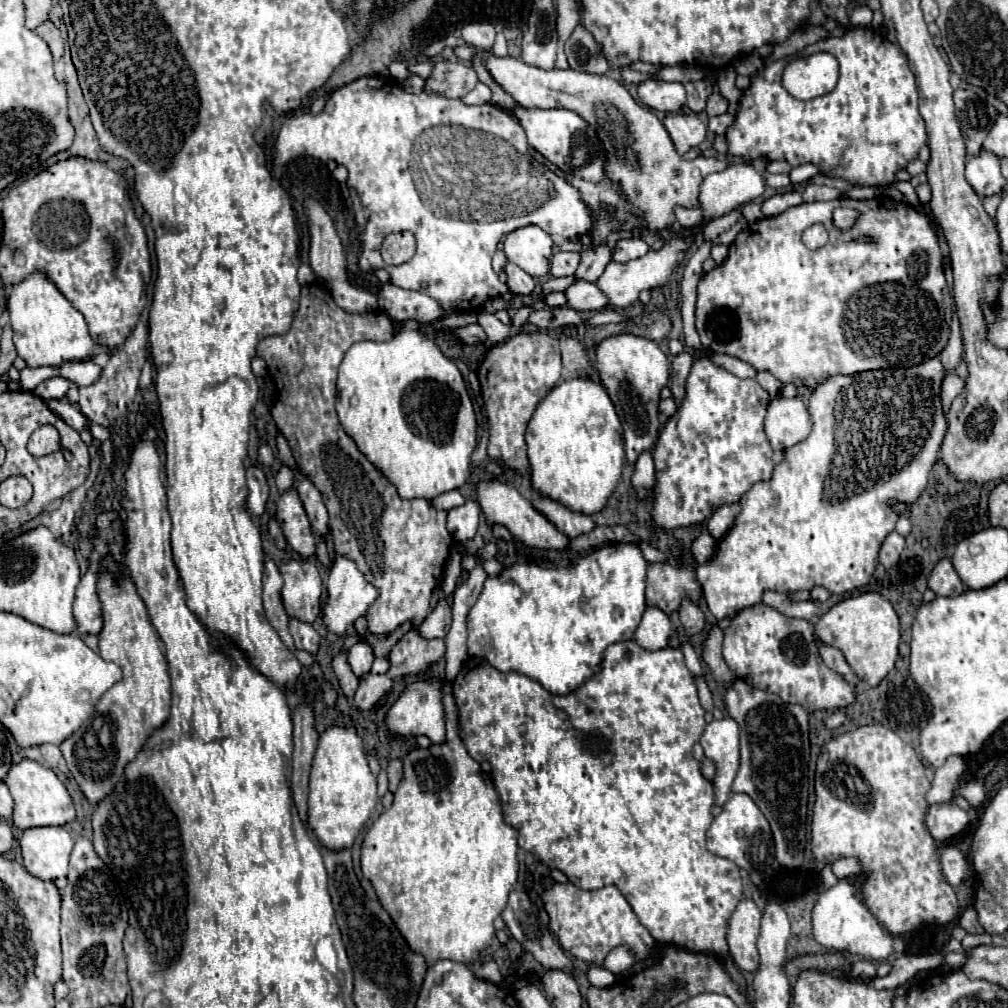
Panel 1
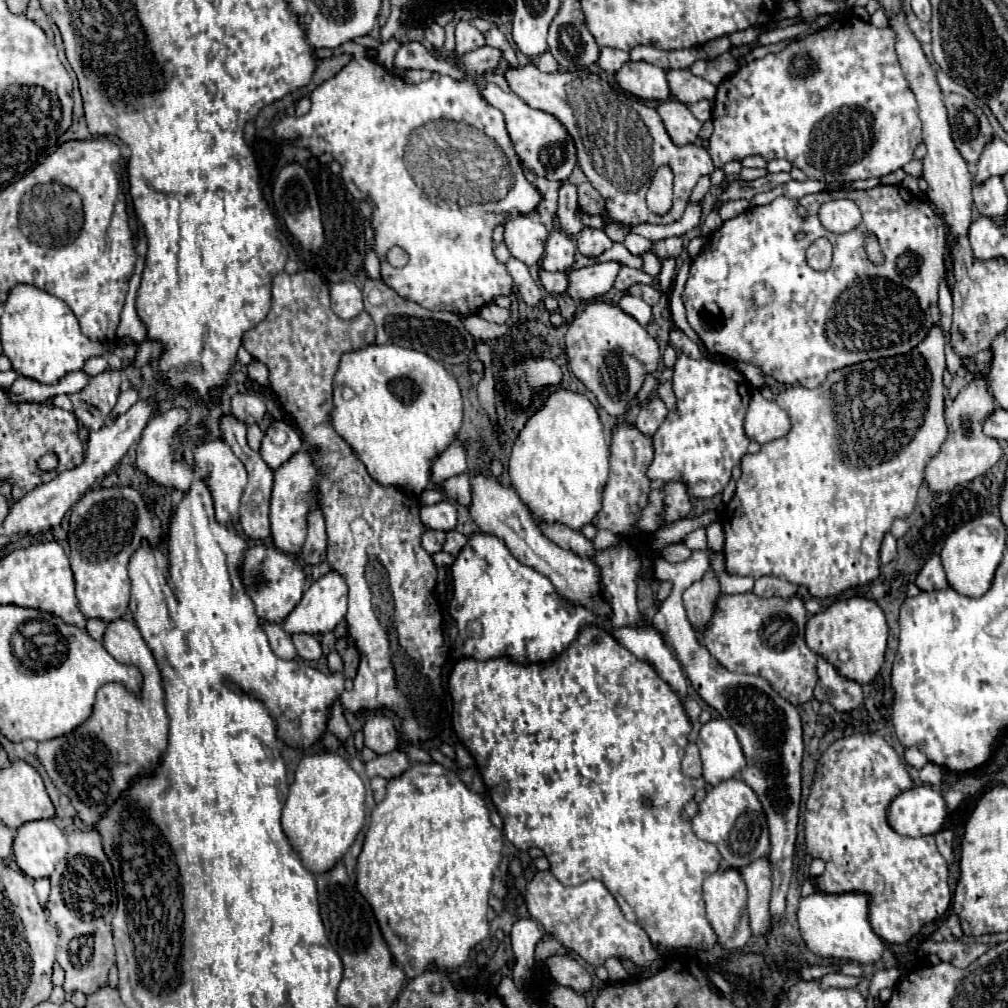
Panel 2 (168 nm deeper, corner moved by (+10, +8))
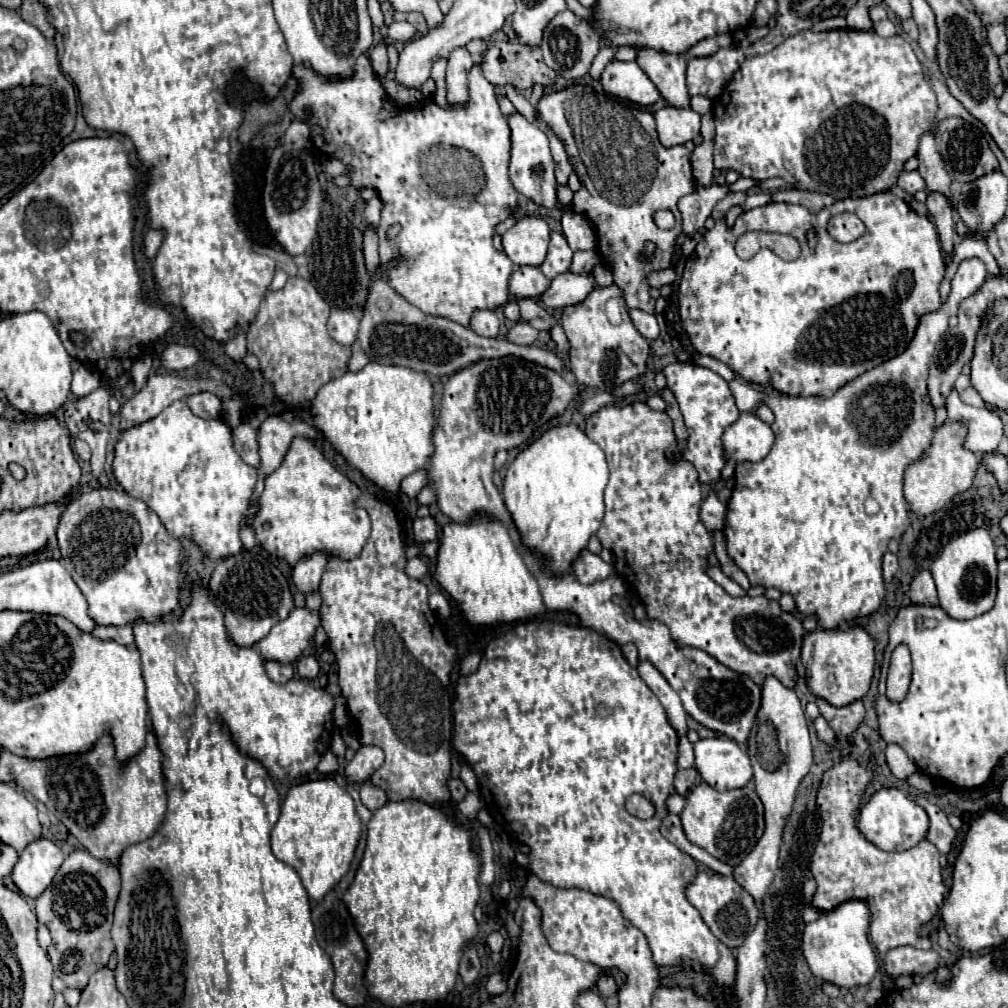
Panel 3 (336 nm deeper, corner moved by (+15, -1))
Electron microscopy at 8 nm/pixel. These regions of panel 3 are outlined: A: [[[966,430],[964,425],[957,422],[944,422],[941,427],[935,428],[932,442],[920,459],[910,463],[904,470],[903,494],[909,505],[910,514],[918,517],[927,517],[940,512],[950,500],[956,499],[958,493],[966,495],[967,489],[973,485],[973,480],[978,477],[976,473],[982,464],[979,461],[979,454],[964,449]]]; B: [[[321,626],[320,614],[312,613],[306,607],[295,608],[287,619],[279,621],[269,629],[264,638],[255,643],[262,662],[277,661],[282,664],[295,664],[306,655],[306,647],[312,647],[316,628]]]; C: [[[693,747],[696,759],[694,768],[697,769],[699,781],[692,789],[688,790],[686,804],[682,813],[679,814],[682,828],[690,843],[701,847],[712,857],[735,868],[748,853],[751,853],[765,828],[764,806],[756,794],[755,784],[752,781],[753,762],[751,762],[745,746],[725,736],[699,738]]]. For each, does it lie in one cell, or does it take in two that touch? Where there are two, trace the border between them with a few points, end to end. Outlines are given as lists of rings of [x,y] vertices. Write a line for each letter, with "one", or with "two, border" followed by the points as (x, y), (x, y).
A: one
B: one
C: two, border (699, 781), (707, 782), (720, 791), (738, 788), (752, 781)

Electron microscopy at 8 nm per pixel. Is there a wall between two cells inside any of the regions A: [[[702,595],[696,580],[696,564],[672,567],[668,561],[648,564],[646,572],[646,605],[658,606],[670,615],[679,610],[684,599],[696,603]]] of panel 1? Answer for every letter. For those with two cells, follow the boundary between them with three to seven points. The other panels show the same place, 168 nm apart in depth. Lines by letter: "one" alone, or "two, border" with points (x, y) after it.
A: one

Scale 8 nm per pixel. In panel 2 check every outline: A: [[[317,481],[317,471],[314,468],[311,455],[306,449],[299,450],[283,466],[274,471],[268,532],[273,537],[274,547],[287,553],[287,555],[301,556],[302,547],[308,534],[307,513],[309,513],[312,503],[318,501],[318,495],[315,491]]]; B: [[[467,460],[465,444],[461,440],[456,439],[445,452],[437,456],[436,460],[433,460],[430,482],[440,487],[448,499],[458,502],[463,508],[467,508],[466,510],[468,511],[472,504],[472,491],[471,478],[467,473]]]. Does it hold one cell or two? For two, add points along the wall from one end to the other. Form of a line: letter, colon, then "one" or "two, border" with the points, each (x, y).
A: one
B: two, border (466, 473), (458, 473), (448, 477), (440, 486)

